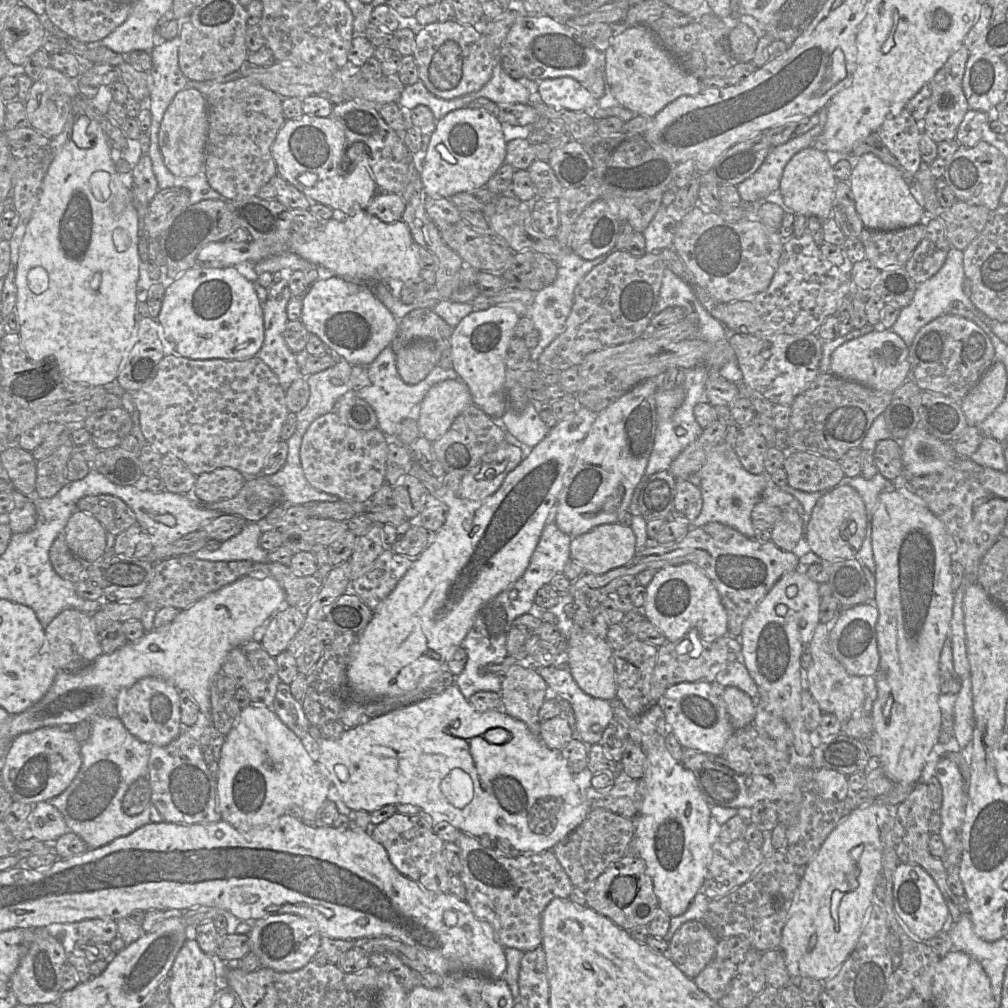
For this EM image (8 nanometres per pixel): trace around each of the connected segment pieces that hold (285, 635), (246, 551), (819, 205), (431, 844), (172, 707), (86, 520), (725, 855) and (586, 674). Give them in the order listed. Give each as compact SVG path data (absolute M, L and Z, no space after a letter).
M289 606L270 620L261 640L264 650L272 657L287 651L291 640L305 621L305 609Z
M247 522L241 532L221 543L218 550L202 548L192 555L196 559L208 561L254 561L268 562L268 551L259 545L261 529L255 522Z
M807 147L795 154L786 164L776 200L786 211L802 214L806 217L816 216L826 220L832 215L835 186L837 178L833 170L834 157L816 147Z
M396 812L384 822L372 826L372 837L386 849L391 863L406 877L418 882L431 892L449 892L450 878L445 856L445 842L437 836L419 815L404 815Z
M158 677L142 678L117 695L118 718L139 740L150 746L166 746L182 732L179 697L180 691L170 682Z
M76 510L69 518L64 536L70 551L82 562L93 563L106 547L107 531L92 515Z
M744 838L725 844L718 839L700 891L710 900L722 897L747 882L765 860L761 848Z
M574 625L567 638L570 672L579 688L586 694L606 701L617 698L613 649L606 639L596 637Z

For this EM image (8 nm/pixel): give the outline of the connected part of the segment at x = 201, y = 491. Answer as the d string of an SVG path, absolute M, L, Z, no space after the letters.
M230 467L217 468L197 476L193 488L194 497L201 503L234 498L248 478Z

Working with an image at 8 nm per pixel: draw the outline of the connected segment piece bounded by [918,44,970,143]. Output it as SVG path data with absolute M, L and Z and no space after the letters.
M963 44L954 51L941 69L929 82L931 90L930 107L922 121L922 129L936 143L956 138L957 130L969 110L967 99L962 88L962 80L970 52Z

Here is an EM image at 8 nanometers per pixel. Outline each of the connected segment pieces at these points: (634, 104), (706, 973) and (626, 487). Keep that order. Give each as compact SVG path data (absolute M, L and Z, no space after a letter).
M647 25L626 27L614 34L604 53L604 74L613 98L634 115L654 117L675 99L701 92L700 79L678 63Z
M713 959L693 981L712 1000L719 1002L729 991L736 966Z
M660 377L646 379L597 415L564 476L563 488L556 506L551 509L548 523L555 522L562 532L576 537L599 525L616 523L628 512L633 493L644 475L653 449L658 424L655 394L660 389Z

